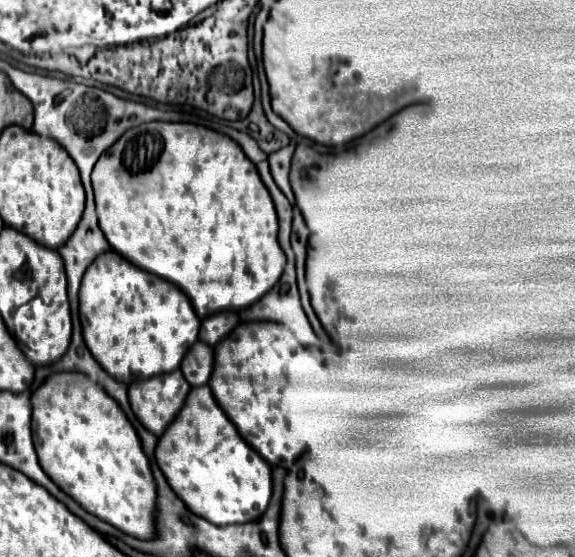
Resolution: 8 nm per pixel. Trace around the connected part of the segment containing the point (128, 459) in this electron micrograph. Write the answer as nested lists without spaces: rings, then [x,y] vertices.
[[[55,372],[31,394],[31,406],[33,440],[45,474],[87,512],[109,522],[121,532],[147,540],[155,536],[155,520],[151,520],[151,512],[155,510],[155,480],[151,476],[147,456],[143,456],[139,436],[119,404],[89,376],[81,372]]]

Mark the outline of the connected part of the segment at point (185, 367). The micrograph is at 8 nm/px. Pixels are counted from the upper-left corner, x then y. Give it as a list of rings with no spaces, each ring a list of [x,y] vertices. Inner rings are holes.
[[[197,340],[187,350],[187,356],[181,362],[181,372],[183,372],[185,380],[191,386],[207,384],[207,376],[211,376],[211,360],[213,360],[213,348],[209,344]]]

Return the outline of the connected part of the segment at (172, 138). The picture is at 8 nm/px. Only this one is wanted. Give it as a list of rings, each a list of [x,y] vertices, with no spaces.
[[[145,122],[139,124],[139,128],[129,128],[103,156],[97,160],[93,174],[91,174],[91,184],[95,192],[95,206],[97,206],[97,218],[99,218],[99,228],[103,230],[107,242],[111,244],[111,250],[119,252],[123,258],[131,260],[137,268],[143,268],[145,272],[151,272],[177,288],[181,288],[199,318],[207,318],[215,312],[221,310],[243,310],[251,304],[255,304],[263,294],[267,294],[279,280],[283,266],[285,266],[285,254],[277,242],[277,214],[273,200],[265,188],[265,184],[259,178],[259,172],[255,164],[243,154],[241,146],[231,140],[227,134],[209,130],[199,124],[187,124],[187,122]]]

